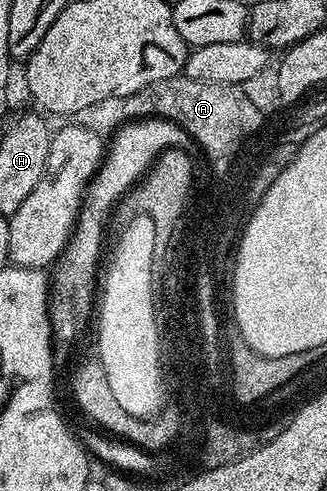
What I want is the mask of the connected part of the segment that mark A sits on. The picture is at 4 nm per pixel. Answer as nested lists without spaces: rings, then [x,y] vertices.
[[[185,74],[164,81],[152,81],[152,85],[144,85],[144,89],[128,93],[128,97],[108,97],[104,101],[96,101],[96,105],[84,112],[85,126],[103,137],[113,136],[122,124],[137,119],[167,119],[180,125],[180,129],[193,137],[195,144],[206,143],[206,151],[210,151],[214,159],[226,159],[226,155],[238,147],[238,139],[242,139],[242,135],[256,133],[264,122],[262,112],[248,101],[241,86],[205,83],[188,79]]]

